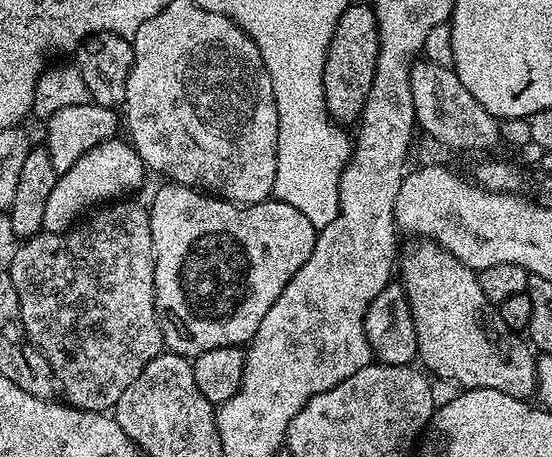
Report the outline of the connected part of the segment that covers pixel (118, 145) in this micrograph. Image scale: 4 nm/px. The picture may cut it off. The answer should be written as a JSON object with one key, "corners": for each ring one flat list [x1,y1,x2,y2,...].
{"corners":[[119,140,97,143,97,147,85,151,85,155,81,155,81,159,77,159,77,163,69,167,69,171,59,174,57,183,49,194,49,203,45,203,43,229,46,232,66,233,73,223,78,222,88,211,104,203,126,198,134,189,142,187,143,173,145,174,143,160,137,155,130,140]]}

